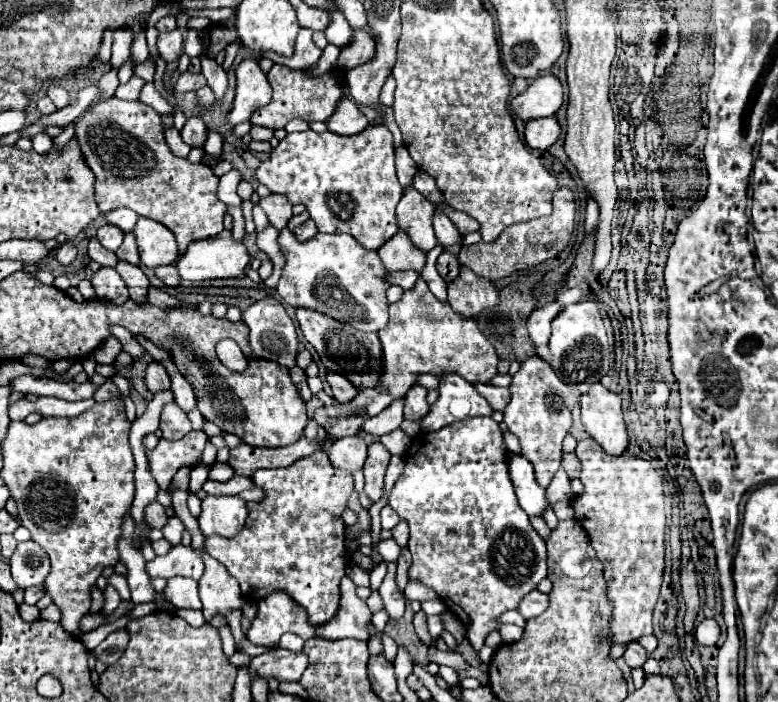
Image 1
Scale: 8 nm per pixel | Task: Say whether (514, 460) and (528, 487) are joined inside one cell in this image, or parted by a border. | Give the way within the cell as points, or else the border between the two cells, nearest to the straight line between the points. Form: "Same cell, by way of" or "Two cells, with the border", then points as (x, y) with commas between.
Same cell, by way of (519, 475)

